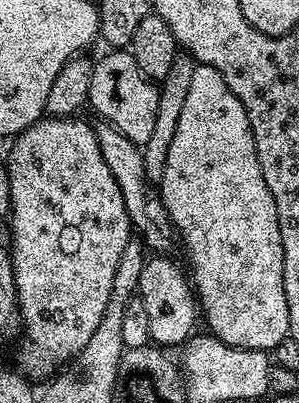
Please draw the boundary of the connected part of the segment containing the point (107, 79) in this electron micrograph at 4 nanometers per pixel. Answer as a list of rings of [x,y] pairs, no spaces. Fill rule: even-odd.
[[[117,48],[93,62],[91,92],[88,105],[108,125],[113,126],[131,141],[143,144],[151,140],[155,128],[155,112],[159,108],[158,87],[135,64],[132,53]]]

